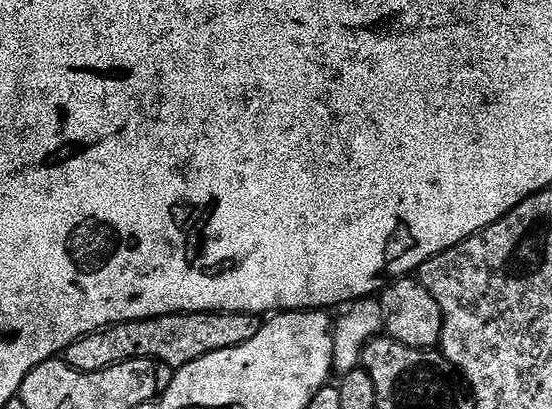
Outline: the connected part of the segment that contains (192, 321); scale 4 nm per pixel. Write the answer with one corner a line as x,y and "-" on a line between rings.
170,313
166,317
151,317
144,321
124,321
79,337
66,346
64,360
81,373
109,369
111,365
134,359
130,357
181,367
205,353
252,339
258,334
259,324
259,318
252,313

